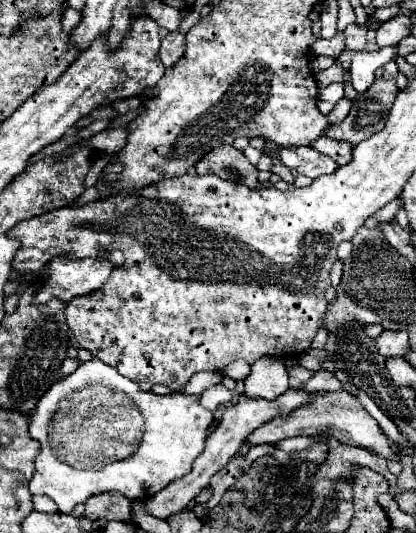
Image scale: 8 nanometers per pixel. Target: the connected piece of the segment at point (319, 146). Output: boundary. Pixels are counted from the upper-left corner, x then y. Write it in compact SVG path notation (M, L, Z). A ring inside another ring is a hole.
M320 136L316 142L312 142L312 148L316 148L318 152L330 156L340 166L344 166L352 160L352 148L354 146L350 142L340 142L340 140L332 140L328 136Z

